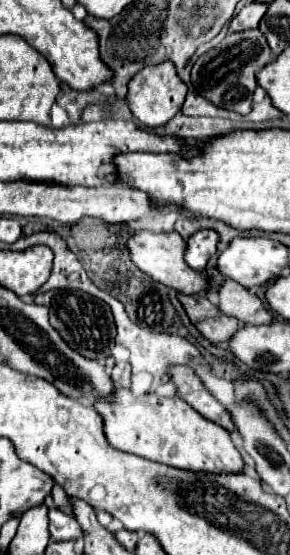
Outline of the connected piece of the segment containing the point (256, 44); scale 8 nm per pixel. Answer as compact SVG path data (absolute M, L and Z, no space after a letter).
M258 28L244 32L228 32L226 38L206 54L202 54L192 66L192 86L210 102L238 112L248 114L252 108L252 94L256 88L256 72L272 60L270 46Z

